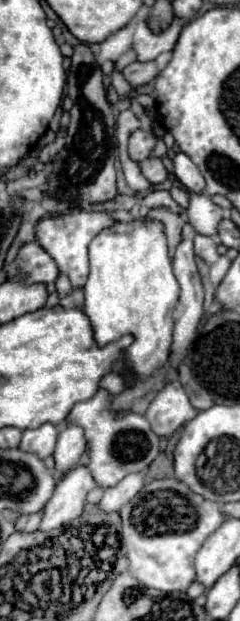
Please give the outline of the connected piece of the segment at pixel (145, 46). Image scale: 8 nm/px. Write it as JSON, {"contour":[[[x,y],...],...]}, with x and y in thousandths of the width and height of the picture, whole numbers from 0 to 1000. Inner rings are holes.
{"contour":[[[738,27],[696,50],[679,50],[671,56],[646,56],[613,47],[613,34],[588,31],[571,37],[563,56],[554,56],[554,79],[571,85],[579,98],[638,98],[654,89],[713,82],[729,76],[729,66],[746,60],[754,43],[771,40],[771,34],[754,27]]]}

